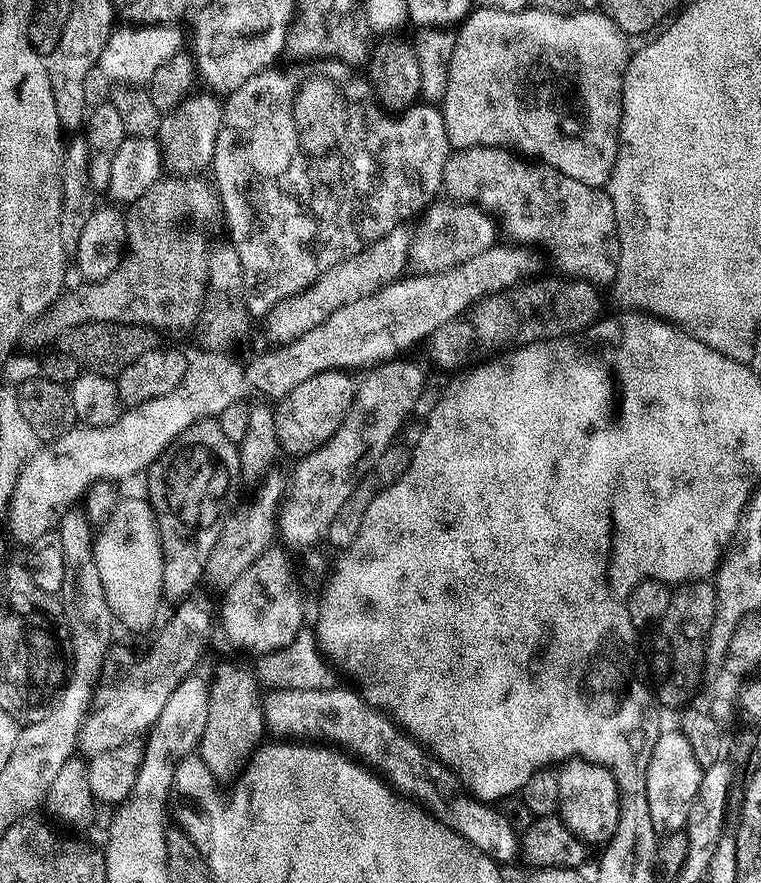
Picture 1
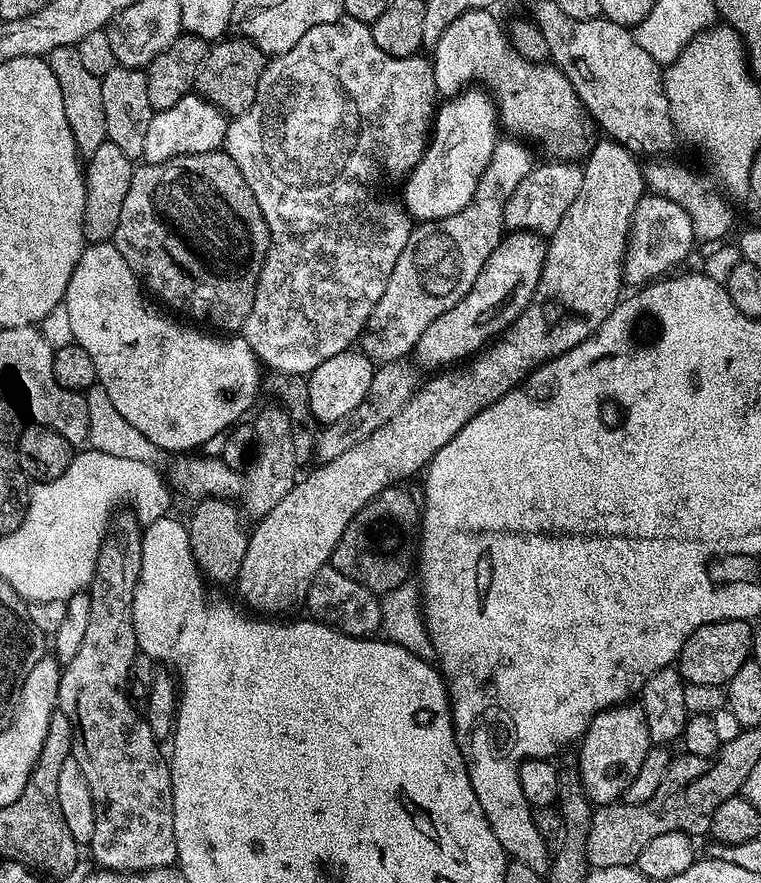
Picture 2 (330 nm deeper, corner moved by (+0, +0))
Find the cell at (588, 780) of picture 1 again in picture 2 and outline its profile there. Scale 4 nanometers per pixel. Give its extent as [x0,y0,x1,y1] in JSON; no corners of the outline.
[578,702,650,806]

